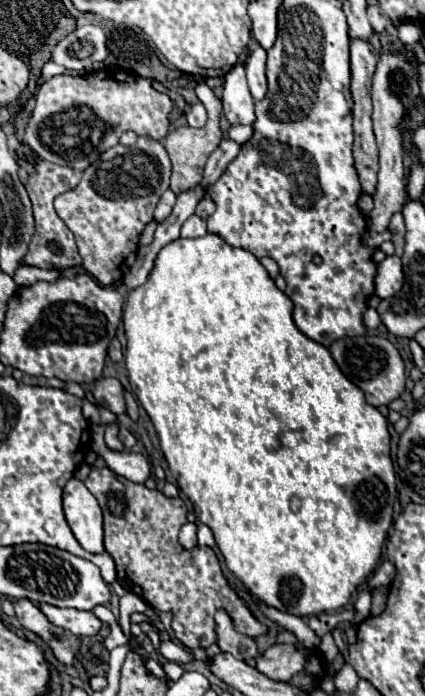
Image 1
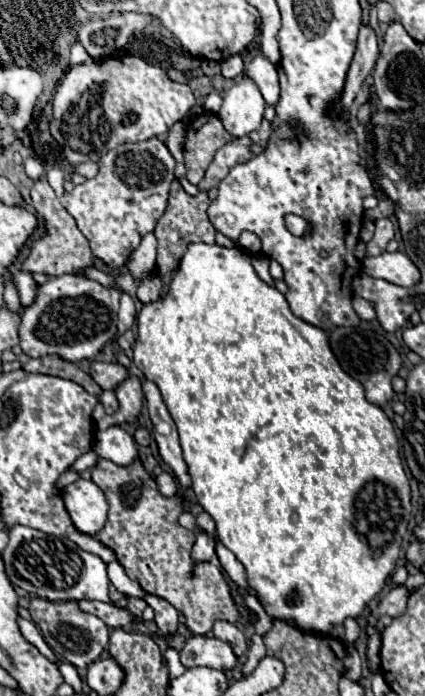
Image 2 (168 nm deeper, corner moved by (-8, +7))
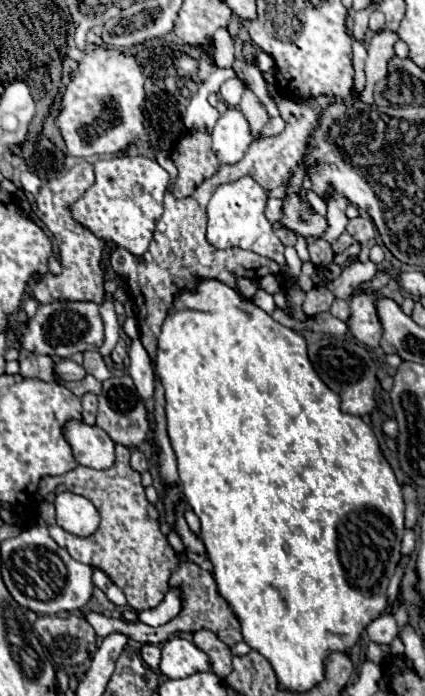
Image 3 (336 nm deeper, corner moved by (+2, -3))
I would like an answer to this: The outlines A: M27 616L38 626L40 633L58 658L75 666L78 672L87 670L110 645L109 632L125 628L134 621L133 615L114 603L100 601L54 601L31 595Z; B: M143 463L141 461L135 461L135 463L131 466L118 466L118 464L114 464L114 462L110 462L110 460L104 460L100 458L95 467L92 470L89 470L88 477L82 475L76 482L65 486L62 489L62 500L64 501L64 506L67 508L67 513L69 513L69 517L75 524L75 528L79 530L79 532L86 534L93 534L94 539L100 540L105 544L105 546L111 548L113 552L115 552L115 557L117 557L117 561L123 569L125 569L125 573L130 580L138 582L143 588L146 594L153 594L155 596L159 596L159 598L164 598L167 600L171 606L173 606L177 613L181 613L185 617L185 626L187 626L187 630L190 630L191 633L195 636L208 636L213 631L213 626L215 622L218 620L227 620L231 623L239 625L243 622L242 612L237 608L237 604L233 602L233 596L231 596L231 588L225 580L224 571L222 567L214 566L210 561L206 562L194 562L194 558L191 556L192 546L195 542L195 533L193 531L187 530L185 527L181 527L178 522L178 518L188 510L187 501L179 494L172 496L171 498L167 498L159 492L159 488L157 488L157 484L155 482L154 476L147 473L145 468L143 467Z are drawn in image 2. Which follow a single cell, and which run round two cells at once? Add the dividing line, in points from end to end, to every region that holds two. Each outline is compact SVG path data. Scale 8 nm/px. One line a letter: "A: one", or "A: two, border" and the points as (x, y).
A: two, border (78, 601), (77, 604), (83, 611), (96, 615), (110, 630)
B: two, border (88, 477), (101, 488), (108, 505), (104, 525), (98, 532), (93, 534)

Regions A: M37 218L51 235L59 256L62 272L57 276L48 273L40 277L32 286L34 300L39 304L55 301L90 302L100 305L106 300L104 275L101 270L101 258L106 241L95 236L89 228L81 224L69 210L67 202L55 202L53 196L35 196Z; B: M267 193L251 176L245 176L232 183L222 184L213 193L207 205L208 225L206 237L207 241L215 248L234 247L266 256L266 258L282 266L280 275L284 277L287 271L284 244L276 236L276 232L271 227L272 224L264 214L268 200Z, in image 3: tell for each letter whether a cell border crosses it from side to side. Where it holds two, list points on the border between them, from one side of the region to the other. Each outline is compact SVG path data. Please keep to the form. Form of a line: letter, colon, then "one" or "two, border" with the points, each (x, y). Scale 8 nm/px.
A: one
B: one

